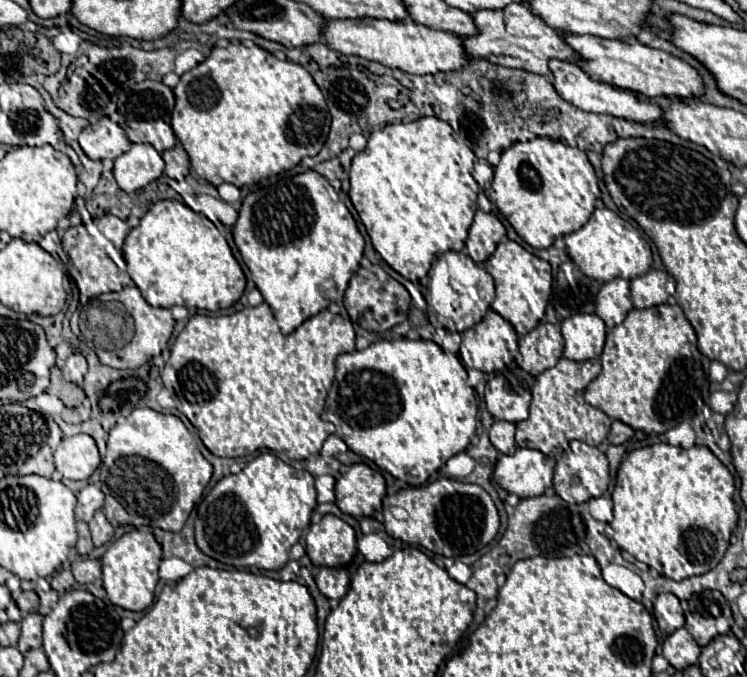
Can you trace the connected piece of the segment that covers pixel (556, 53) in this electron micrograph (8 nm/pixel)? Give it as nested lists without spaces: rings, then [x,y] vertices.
[[[511,4],[507,10],[479,10],[473,14],[475,24],[479,26],[477,36],[463,38],[467,50],[471,50],[471,56],[485,58],[493,64],[509,66],[509,68],[521,68],[527,72],[535,72],[541,76],[551,78],[549,60],[567,60],[577,62],[581,56],[565,42],[565,36],[557,32],[555,28],[547,26],[537,14],[527,8],[527,4]]]

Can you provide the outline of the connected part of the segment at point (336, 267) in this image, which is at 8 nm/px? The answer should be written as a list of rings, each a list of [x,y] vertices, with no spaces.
[[[315,170],[293,178],[273,178],[259,192],[245,196],[233,238],[283,334],[291,334],[331,302],[342,302],[365,246],[351,212]]]

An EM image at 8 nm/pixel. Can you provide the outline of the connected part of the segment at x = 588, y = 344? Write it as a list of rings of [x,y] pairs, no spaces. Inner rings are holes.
[[[575,314],[561,324],[565,358],[583,362],[599,358],[605,344],[605,324],[597,314]]]

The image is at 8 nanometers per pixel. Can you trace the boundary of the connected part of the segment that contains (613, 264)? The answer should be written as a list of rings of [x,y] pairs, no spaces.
[[[609,208],[595,210],[583,228],[565,236],[565,244],[571,260],[581,268],[581,272],[599,282],[609,282],[613,278],[635,280],[651,270],[649,242],[635,226]]]

